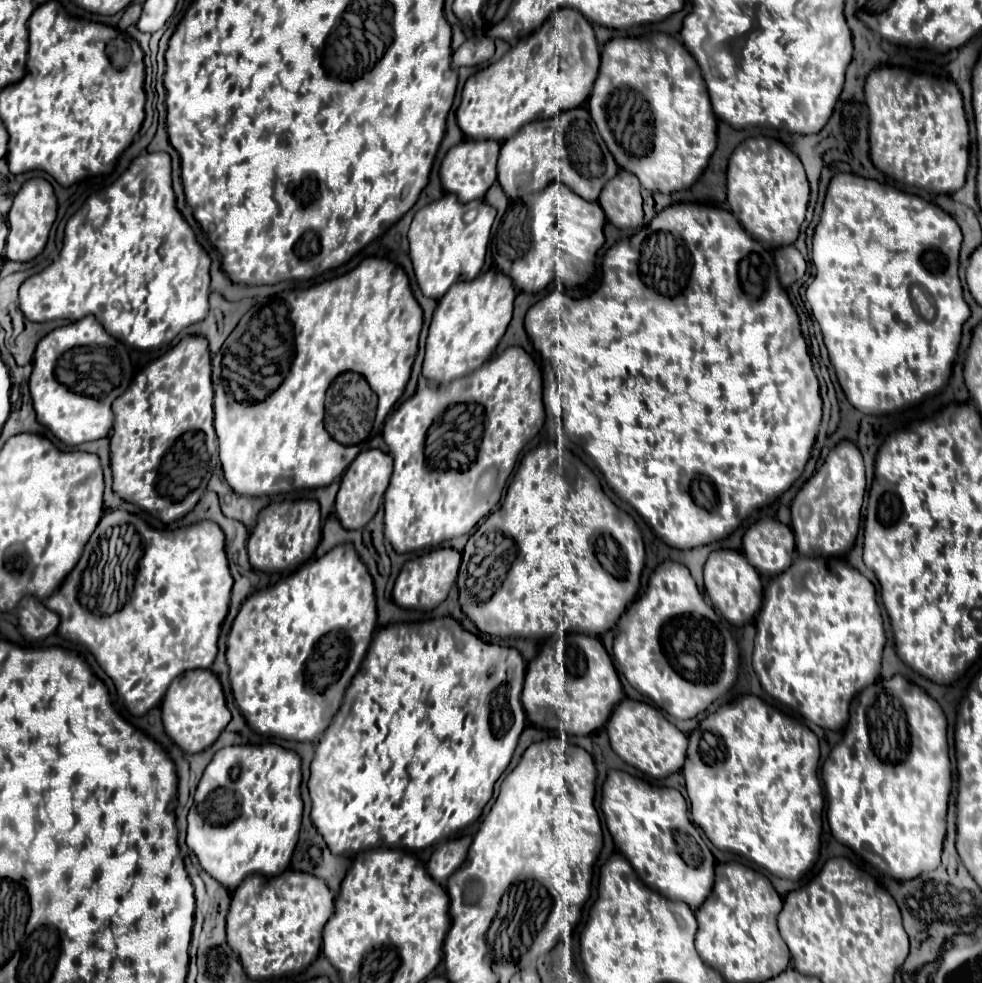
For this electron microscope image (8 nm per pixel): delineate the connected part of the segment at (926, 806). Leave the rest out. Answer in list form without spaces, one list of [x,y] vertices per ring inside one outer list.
[[[902,675],[890,679],[880,677],[852,699],[850,721],[842,741],[832,747],[822,765],[822,781],[828,799],[828,823],[834,837],[864,861],[894,879],[912,879],[920,871],[930,871],[940,865],[952,781],[946,717],[940,705],[916,683]]]

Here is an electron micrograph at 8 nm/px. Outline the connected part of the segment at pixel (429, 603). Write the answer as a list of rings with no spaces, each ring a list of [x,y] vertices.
[[[432,547],[432,549],[424,551],[422,555],[406,561],[396,583],[394,583],[394,589],[392,589],[394,601],[400,607],[410,607],[410,609],[432,609],[432,607],[436,607],[440,601],[446,599],[450,587],[456,581],[460,559],[462,559],[460,553],[452,547]]]

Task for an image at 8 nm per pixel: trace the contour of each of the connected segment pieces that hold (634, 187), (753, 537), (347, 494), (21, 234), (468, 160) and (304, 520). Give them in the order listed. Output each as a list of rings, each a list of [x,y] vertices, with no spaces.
[[[620,169],[602,189],[598,203],[608,221],[620,229],[634,229],[642,225],[642,195],[636,175]]]
[[[762,517],[750,525],[742,537],[742,547],[748,563],[762,577],[778,575],[796,555],[792,529],[774,517]]]
[[[366,449],[356,455],[356,459],[344,471],[336,495],[336,517],[346,529],[360,529],[376,515],[382,503],[382,495],[388,487],[390,475],[392,475],[392,457],[388,453],[380,449]]]
[[[34,177],[30,181],[26,181],[20,191],[14,197],[12,209],[8,213],[8,239],[6,239],[6,259],[14,259],[14,261],[30,261],[34,259],[46,245],[48,233],[52,229],[52,223],[56,219],[56,195],[52,185],[42,179],[42,177]]]
[[[464,139],[456,147],[452,147],[442,165],[440,165],[440,181],[446,193],[458,197],[458,201],[468,203],[474,199],[482,199],[488,187],[496,181],[496,159],[498,159],[500,143],[494,139]]]
[[[316,499],[274,501],[266,505],[248,539],[248,555],[254,569],[272,573],[298,567],[310,559],[320,541],[320,505]]]

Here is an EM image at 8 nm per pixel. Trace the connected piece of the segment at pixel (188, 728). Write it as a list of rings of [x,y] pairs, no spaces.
[[[190,669],[178,675],[162,701],[162,723],[166,735],[184,751],[184,753],[198,753],[210,747],[220,731],[228,725],[230,711],[224,701],[224,693],[220,681],[210,669]]]

